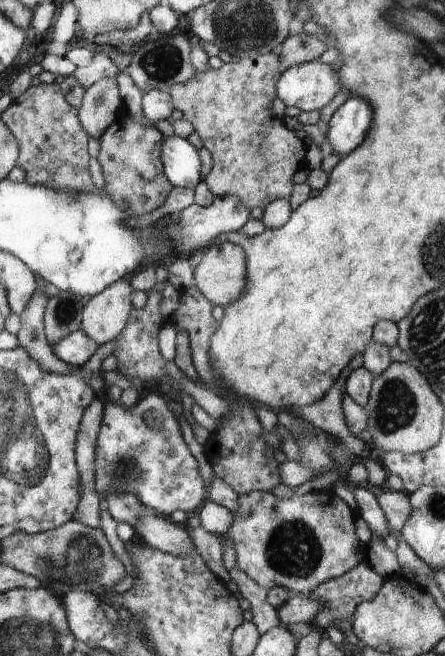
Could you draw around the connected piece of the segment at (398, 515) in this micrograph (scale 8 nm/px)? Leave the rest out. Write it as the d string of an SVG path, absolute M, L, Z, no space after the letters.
M384 487L376 498L389 526L400 533L411 513L409 493L393 491Z

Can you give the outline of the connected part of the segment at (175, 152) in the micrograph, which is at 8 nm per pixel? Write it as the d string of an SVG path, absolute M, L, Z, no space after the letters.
M177 135L164 136L161 161L166 178L174 187L194 188L202 180L199 152L185 138Z

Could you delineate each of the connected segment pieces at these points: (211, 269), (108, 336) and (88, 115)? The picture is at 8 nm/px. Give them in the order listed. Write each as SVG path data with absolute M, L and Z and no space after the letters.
M226 240L212 242L208 246L208 252L194 269L194 278L199 291L214 306L225 307L237 301L247 288L247 262L243 248Z
M125 277L114 281L102 292L94 295L83 308L80 330L86 336L94 339L97 346L108 341L114 341L124 328L126 328L126 323L133 307L131 301L133 292L130 278Z
M104 77L85 89L77 117L88 136L99 139L116 120L122 104L117 80Z

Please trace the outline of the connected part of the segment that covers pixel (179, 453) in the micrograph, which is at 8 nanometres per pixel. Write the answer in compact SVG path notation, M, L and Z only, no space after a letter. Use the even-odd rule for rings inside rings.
M155 393L146 395L133 407L127 407L112 400L103 406L103 419L96 442L94 482L95 491L102 501L104 496L110 493L134 494L152 512L170 518L174 510L184 510L186 513L196 510L202 504L202 500L207 498L207 486L204 485L204 480L200 475L201 472L198 471L198 462L190 453L188 445L182 437L180 425L178 425L174 413L166 407L163 399ZM150 410L159 411L162 417L161 424L153 428L148 427L142 417Z

